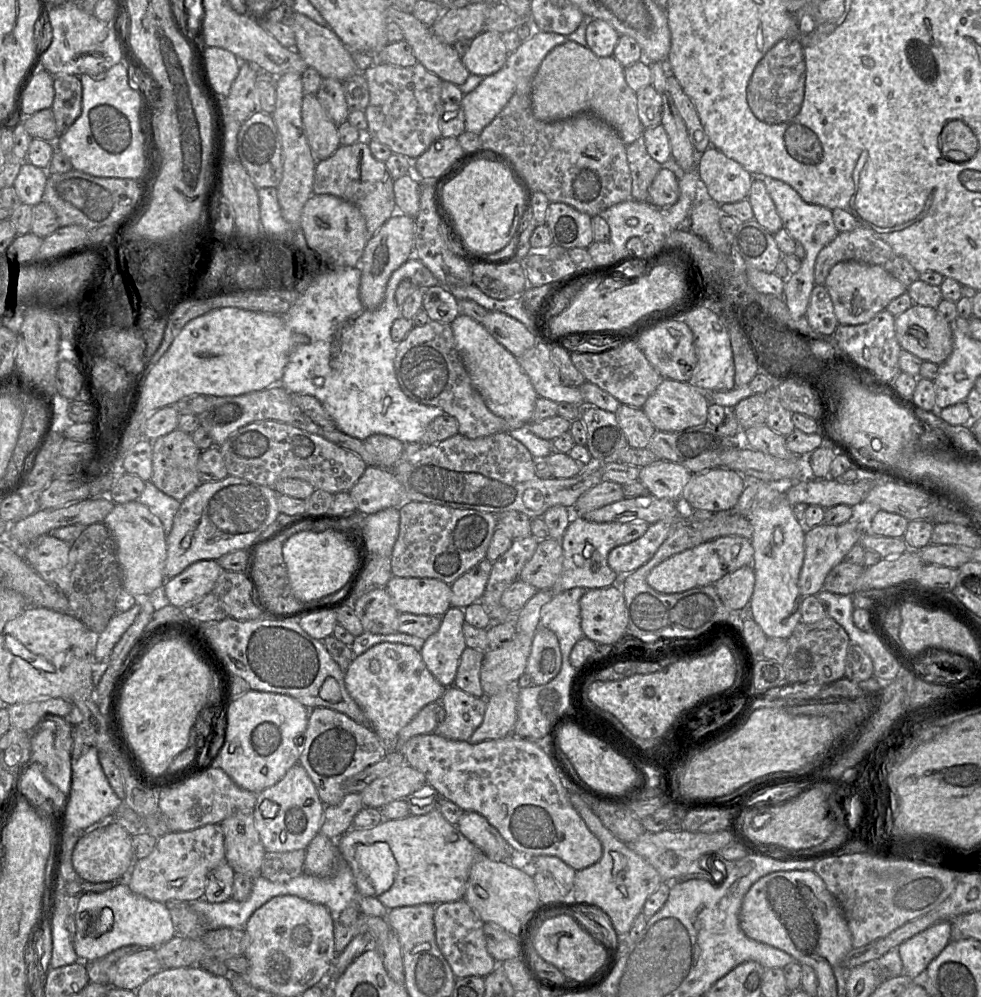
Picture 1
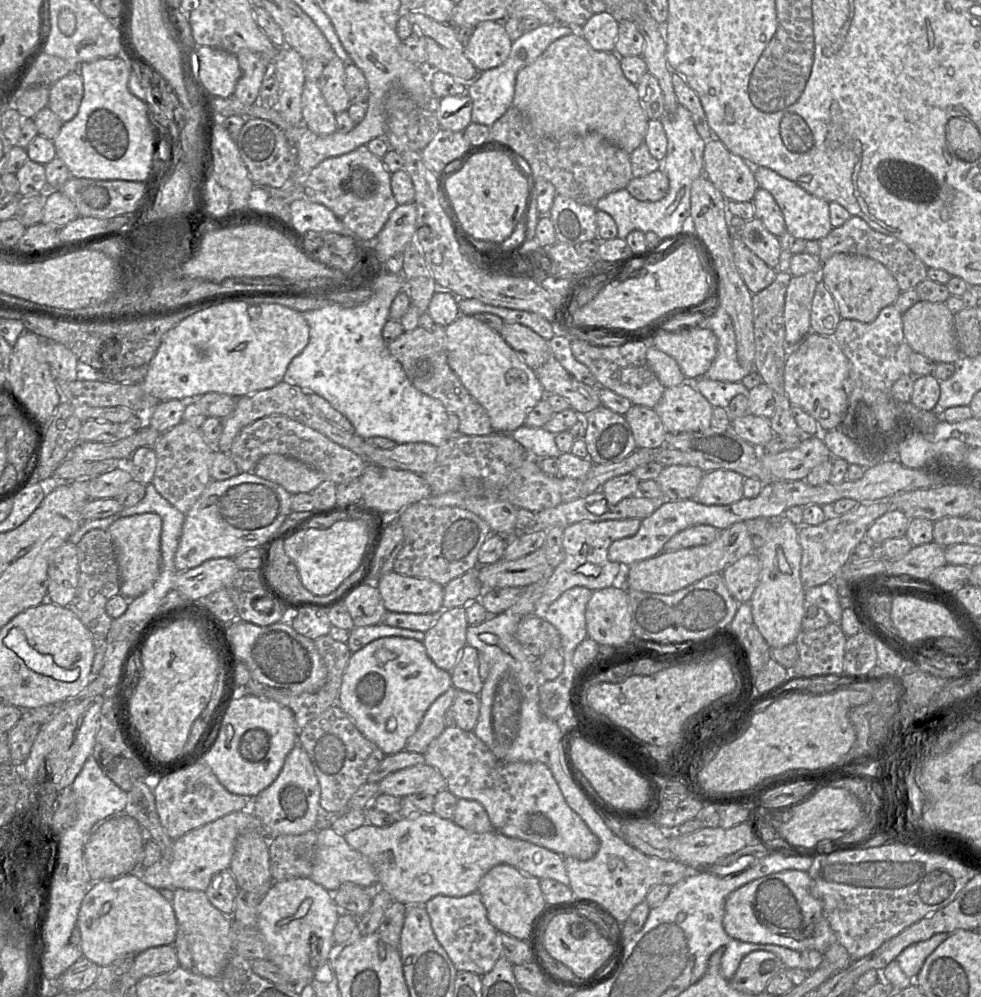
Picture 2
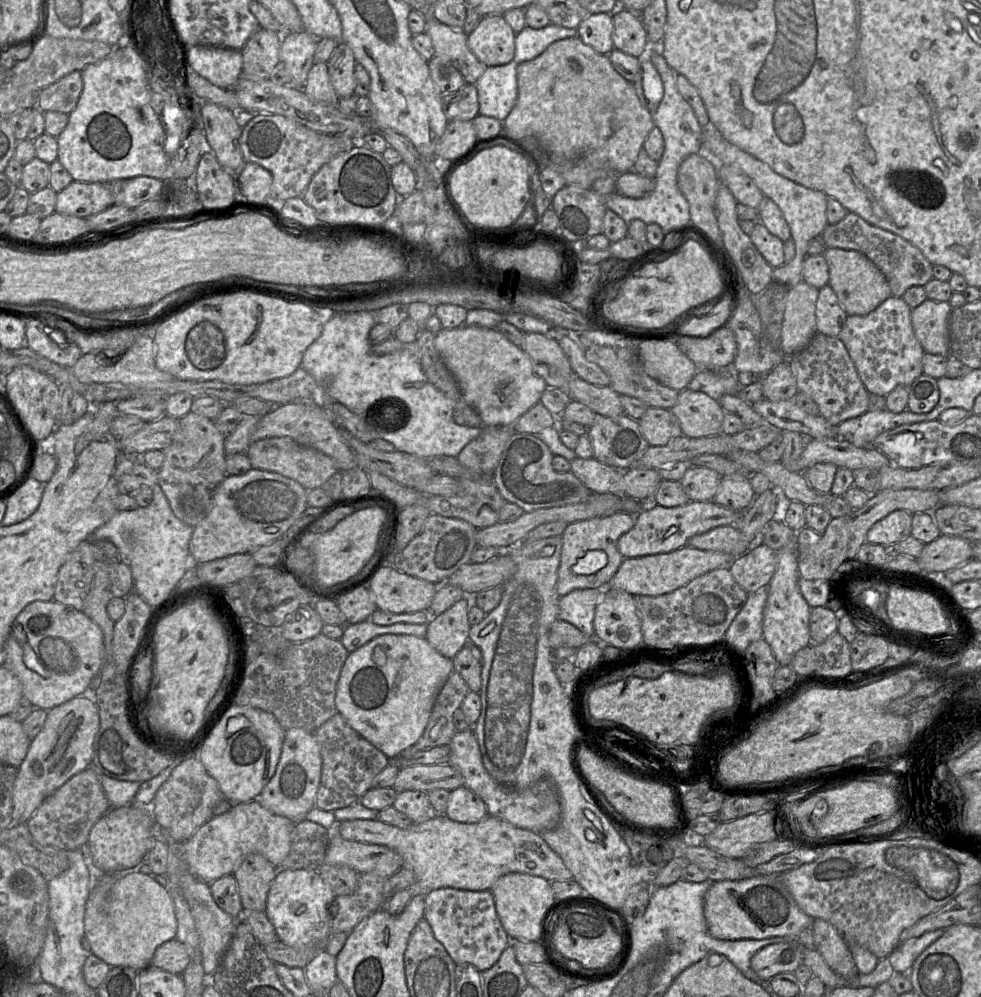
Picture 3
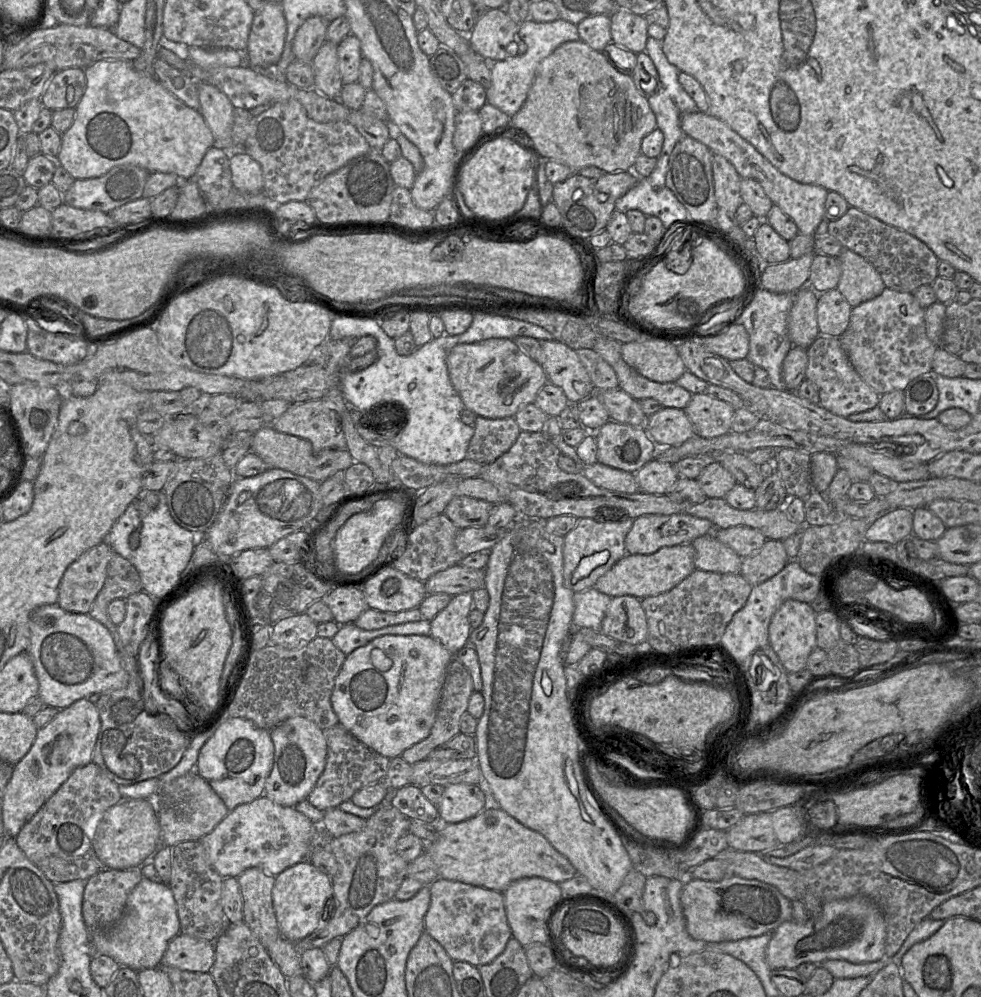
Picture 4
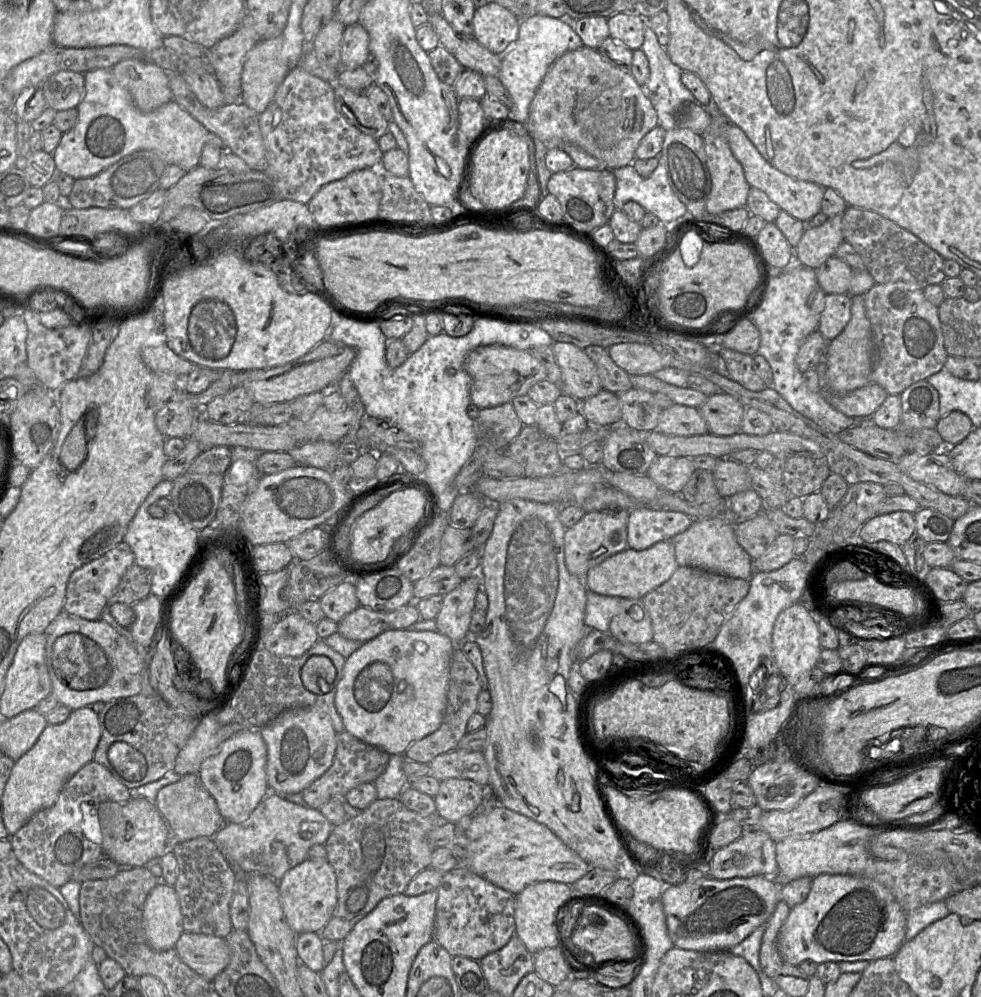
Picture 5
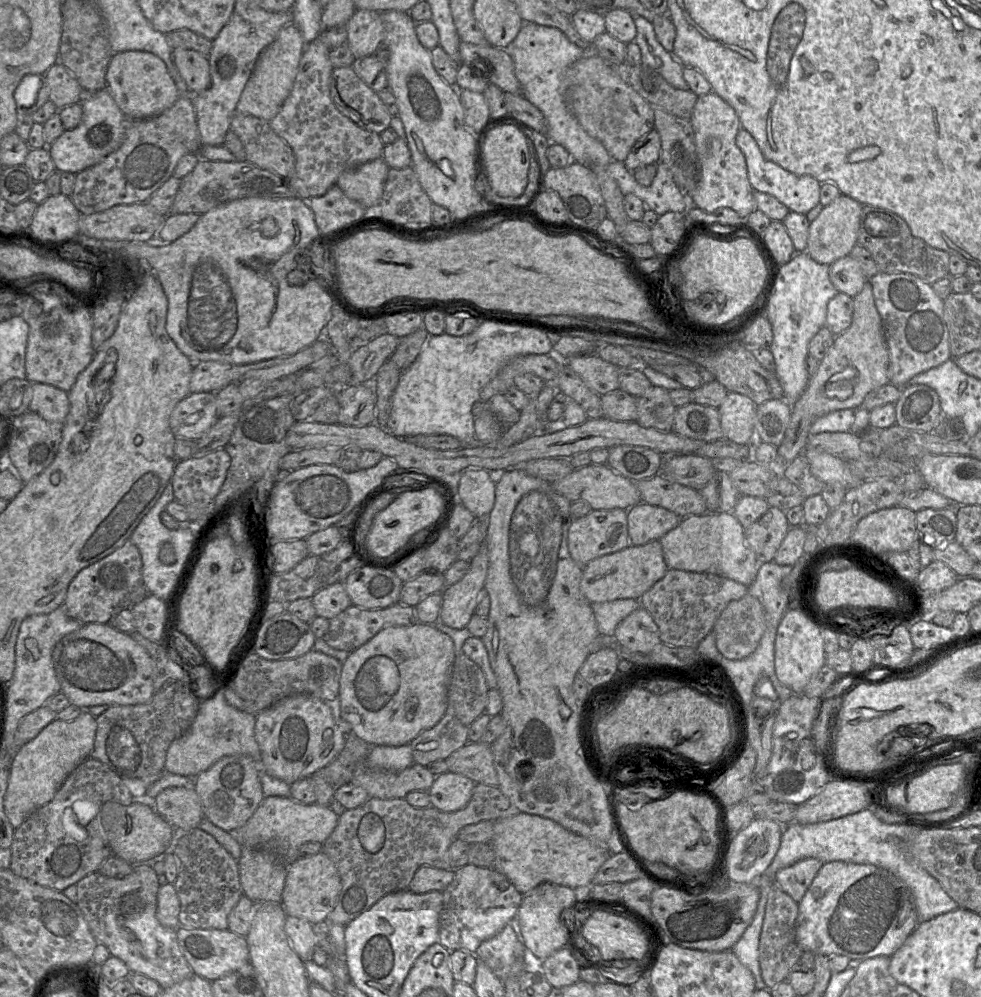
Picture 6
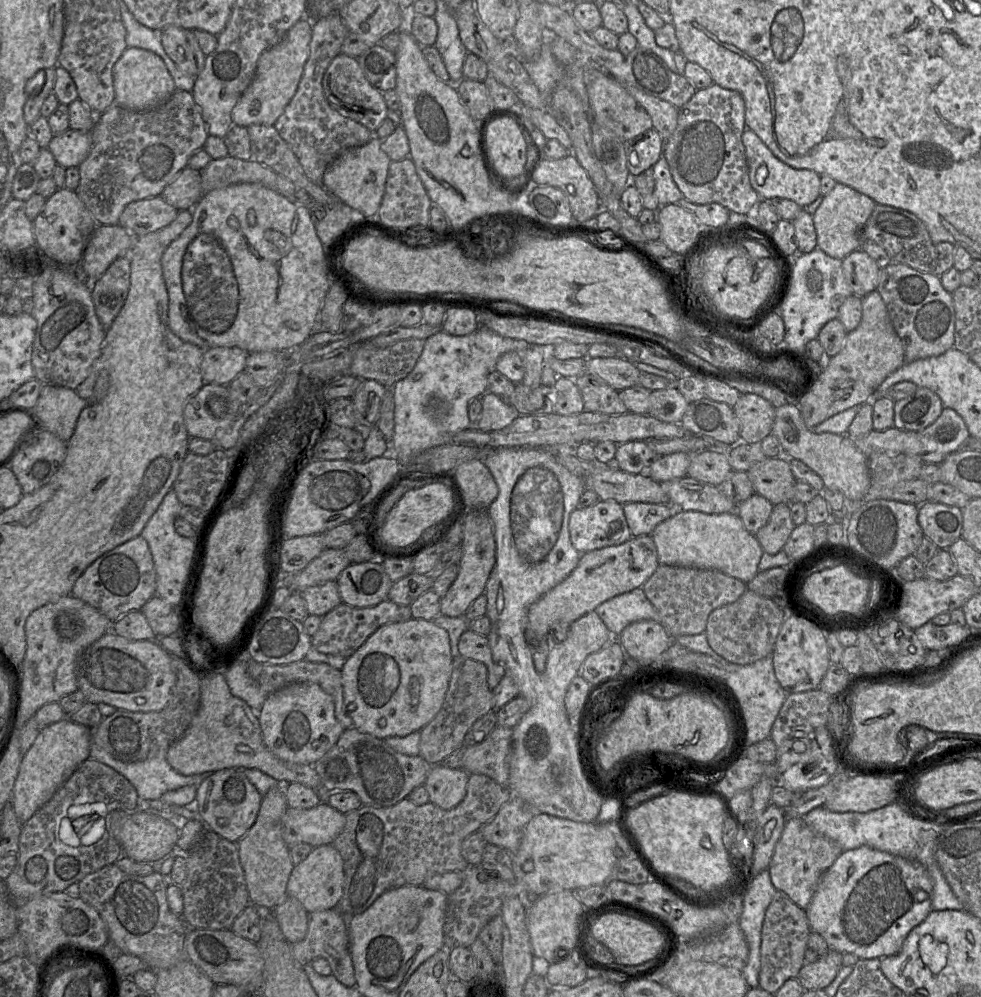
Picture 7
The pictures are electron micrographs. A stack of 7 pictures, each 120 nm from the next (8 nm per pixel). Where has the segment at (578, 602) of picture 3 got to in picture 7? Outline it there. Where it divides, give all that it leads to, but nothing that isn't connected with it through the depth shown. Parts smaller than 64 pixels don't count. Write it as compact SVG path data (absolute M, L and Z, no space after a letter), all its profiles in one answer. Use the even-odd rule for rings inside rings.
M642 587L614 596L594 610L614 638L633 622L641 620L659 622L659 614L646 597Z

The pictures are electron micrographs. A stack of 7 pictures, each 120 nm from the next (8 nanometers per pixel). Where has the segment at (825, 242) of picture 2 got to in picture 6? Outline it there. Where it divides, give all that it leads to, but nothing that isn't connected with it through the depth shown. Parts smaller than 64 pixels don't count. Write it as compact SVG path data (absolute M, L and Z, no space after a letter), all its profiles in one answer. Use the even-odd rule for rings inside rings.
M863 205L856 244L871 253L878 272L910 273L930 285L949 275L950 254L915 237L904 219L884 208Z

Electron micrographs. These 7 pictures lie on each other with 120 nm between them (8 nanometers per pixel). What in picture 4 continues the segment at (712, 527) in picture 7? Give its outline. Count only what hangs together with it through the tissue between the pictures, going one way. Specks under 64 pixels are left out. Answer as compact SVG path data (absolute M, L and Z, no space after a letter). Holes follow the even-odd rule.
M712 533L696 538L691 545L695 550L695 569L720 574L739 573L742 558L732 548L718 541Z

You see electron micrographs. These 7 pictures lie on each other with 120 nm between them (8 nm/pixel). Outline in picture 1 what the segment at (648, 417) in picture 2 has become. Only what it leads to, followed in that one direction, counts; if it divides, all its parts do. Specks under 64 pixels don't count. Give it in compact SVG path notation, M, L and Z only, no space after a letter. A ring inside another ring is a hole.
M621 404L615 414L628 445L633 448L646 448L657 430L642 408Z

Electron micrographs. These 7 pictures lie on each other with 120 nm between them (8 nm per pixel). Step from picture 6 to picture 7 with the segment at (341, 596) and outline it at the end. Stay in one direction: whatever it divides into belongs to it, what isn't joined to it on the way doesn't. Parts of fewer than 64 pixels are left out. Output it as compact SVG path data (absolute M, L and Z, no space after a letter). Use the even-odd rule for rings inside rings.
M336 581L308 587L300 594L306 602L309 615L323 617L342 603Z

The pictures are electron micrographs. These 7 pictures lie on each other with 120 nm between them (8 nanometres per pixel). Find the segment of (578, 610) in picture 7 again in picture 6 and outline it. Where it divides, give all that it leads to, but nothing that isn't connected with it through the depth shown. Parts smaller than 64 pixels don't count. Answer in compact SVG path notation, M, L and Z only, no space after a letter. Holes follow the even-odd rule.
M659 540L640 546L630 544L620 551L589 561L583 567L580 590L590 603L628 598L639 600L643 593L664 577L667 570Z

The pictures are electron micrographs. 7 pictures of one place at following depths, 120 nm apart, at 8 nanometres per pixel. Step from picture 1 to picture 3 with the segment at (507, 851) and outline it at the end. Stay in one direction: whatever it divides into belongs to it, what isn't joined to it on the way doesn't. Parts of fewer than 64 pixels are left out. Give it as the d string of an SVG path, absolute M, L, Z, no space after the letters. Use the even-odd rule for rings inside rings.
M465 786L450 792L445 813L449 819L460 823L477 823L488 816L485 802Z

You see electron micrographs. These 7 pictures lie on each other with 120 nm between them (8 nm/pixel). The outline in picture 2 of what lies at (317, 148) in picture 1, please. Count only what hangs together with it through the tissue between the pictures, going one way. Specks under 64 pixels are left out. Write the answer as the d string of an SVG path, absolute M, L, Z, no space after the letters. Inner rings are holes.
M306 80L302 92L304 124L312 132L328 135L337 131L336 114L327 104L318 81Z

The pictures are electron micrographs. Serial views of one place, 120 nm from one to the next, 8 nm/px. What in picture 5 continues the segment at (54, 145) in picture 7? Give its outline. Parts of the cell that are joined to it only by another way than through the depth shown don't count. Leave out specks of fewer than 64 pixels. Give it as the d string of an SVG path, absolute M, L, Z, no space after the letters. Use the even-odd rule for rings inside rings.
M95 69L84 74L84 95L77 107L78 120L74 127L63 133L62 138L52 153L56 173L62 172L73 179L93 177L104 171L123 157L139 150L156 152L166 164L175 164L186 172L200 165L200 157L205 144L222 147L222 140L208 131L174 100L152 112L142 112L134 104L128 92L121 87L111 69Z

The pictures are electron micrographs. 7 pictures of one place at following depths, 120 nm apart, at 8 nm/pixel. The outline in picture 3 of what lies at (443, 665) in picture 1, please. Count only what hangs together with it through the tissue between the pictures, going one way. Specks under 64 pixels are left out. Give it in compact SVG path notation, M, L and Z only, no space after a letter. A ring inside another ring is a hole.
M464 596L441 614L431 615L426 639L443 656L453 659L468 644L472 603L469 596Z

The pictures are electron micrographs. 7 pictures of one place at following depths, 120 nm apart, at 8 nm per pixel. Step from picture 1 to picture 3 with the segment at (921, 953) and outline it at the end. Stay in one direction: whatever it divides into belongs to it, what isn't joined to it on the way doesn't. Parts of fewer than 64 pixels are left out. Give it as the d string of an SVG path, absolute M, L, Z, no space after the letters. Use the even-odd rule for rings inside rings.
M939 928L911 938L899 945L888 956L889 962L896 973L907 974L915 959L933 942L940 938L946 929Z

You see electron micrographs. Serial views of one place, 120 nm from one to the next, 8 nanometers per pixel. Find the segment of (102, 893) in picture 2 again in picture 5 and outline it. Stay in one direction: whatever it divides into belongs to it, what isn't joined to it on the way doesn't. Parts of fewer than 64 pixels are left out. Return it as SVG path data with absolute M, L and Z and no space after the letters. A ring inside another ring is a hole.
M157 884L150 891L143 908L143 927L153 949L164 951L175 947L184 927L174 886Z

